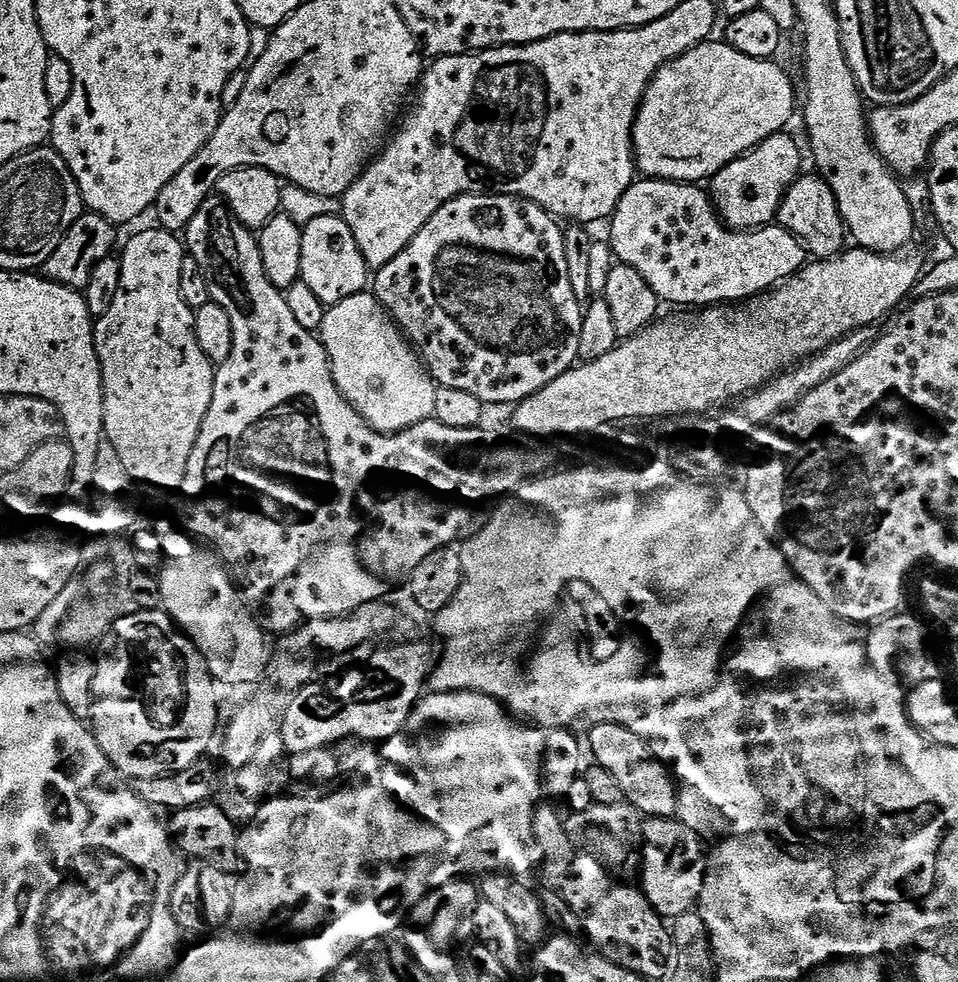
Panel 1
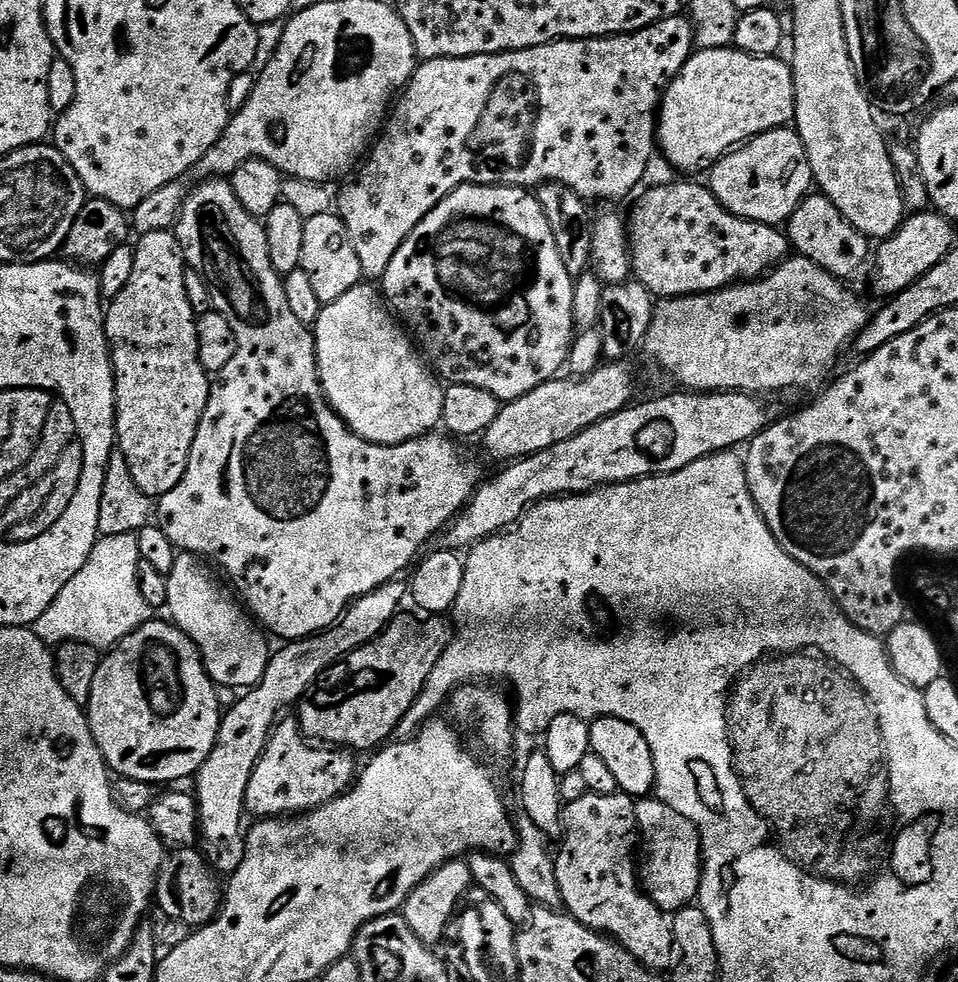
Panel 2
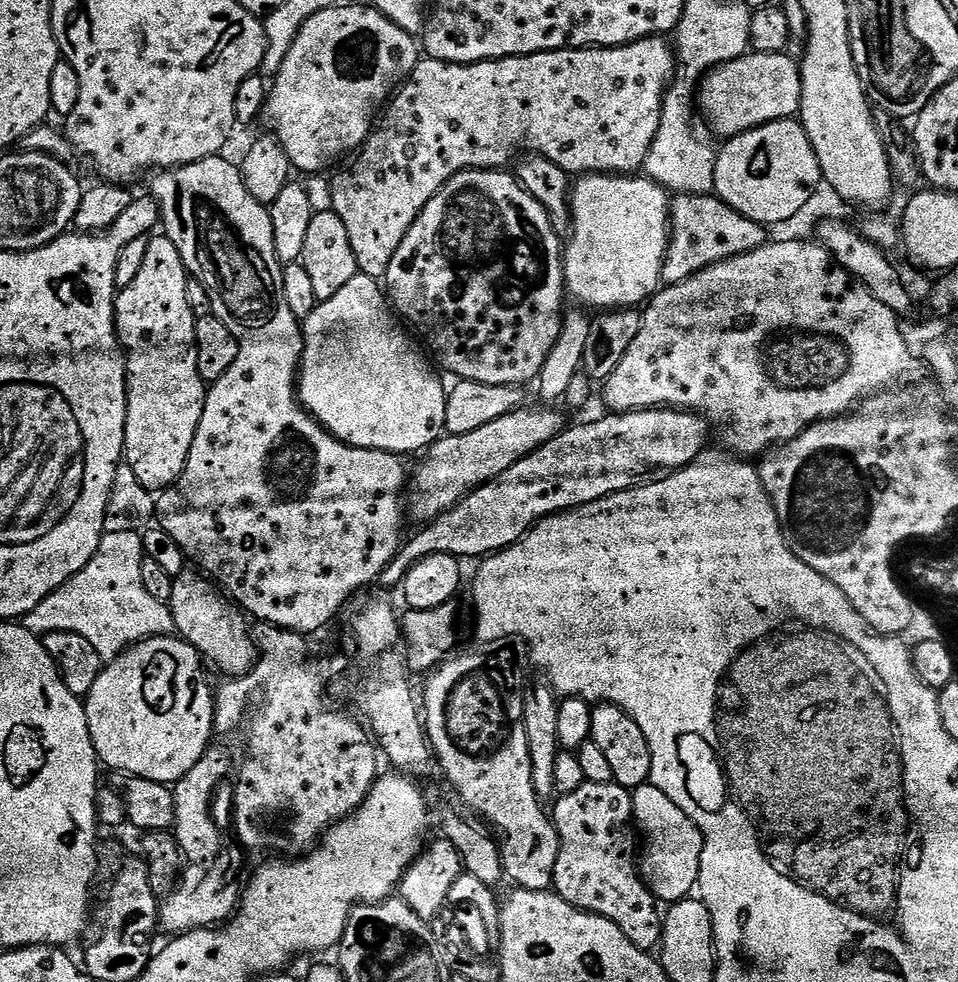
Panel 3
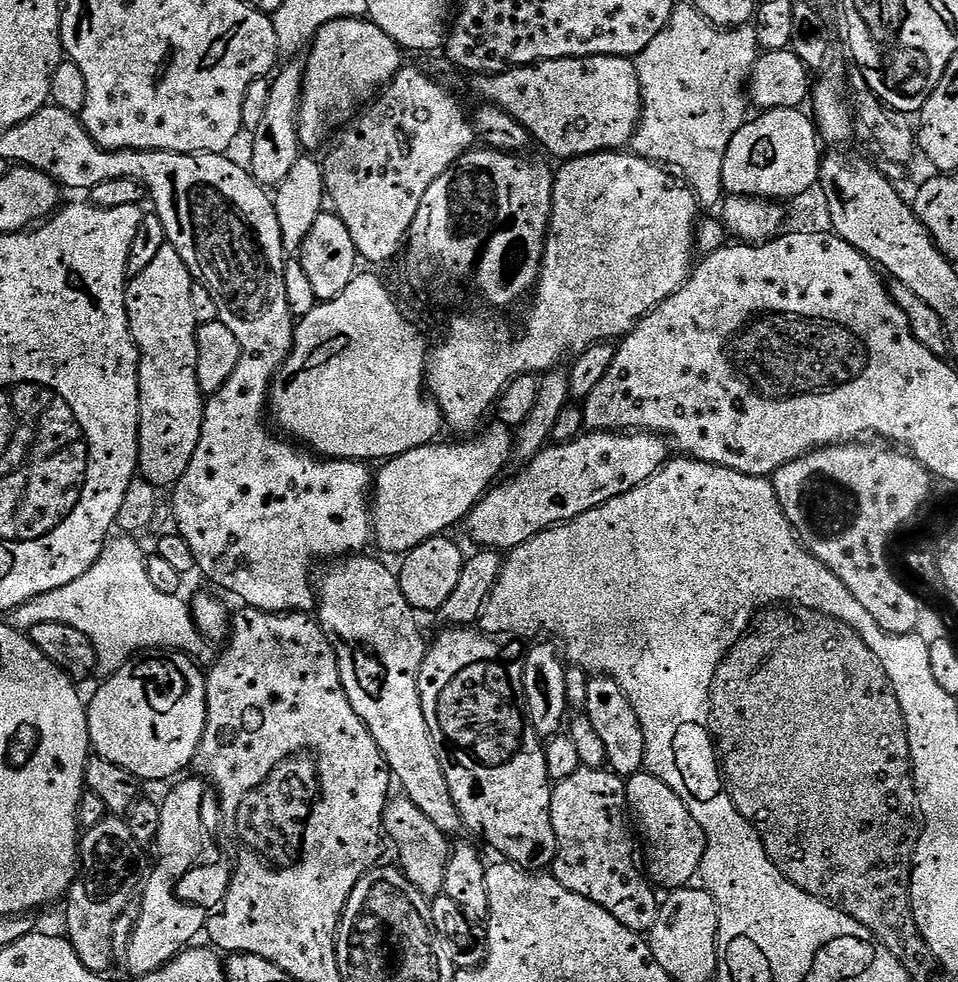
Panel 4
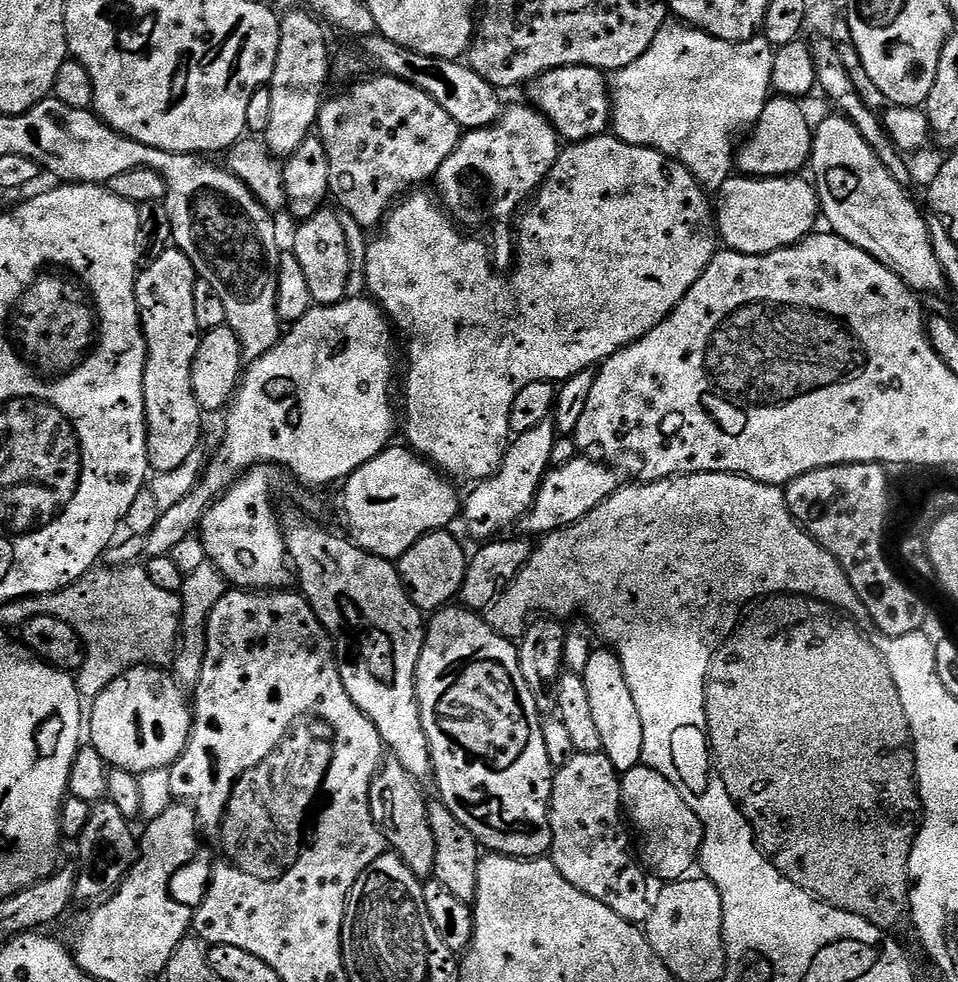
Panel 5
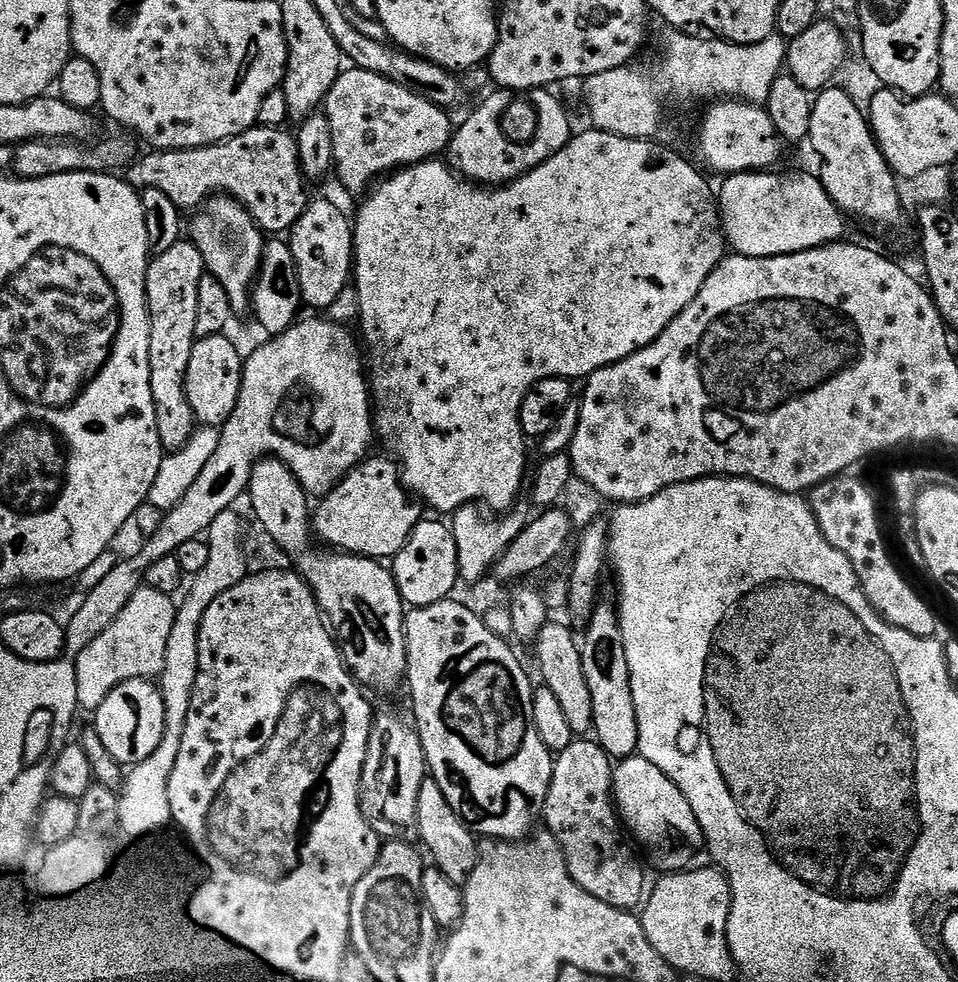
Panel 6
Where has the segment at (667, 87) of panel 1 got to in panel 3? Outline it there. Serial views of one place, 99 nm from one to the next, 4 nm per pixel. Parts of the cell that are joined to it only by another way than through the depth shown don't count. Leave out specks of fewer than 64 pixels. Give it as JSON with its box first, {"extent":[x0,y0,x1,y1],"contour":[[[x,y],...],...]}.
{"extent":[698,51,802,138],"contour":[[[749,51],[747,56],[739,56],[712,69],[698,85],[698,108],[699,111],[700,108],[704,111],[703,119],[707,127],[717,137],[731,138],[775,120],[793,119],[799,113],[802,102],[802,78],[799,63],[795,59],[792,61],[790,57],[783,52],[762,54]]]}

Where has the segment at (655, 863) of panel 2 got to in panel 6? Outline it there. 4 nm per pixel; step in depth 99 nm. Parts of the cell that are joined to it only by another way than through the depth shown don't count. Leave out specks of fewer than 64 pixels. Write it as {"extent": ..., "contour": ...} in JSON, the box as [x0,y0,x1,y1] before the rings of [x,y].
{"extent":[612,754,704,873],"contour":[[[639,754],[619,761],[612,770],[612,794],[627,831],[636,835],[637,842],[648,851],[661,873],[685,871],[693,863],[691,860],[702,852],[704,831],[690,802],[686,802],[686,794],[682,794],[654,762]]]}

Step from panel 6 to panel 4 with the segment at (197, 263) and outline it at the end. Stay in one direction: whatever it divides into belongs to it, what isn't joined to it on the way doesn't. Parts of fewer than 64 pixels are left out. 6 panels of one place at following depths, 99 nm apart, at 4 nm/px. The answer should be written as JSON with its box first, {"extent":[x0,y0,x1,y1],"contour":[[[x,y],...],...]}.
{"extent":[126,243,206,490],"contour":[[[167,243],[162,246],[162,250],[158,250],[154,262],[150,262],[150,266],[146,266],[146,270],[142,270],[142,274],[129,279],[128,289],[126,290],[126,310],[130,318],[130,330],[132,331],[136,348],[140,352],[140,429],[138,430],[138,446],[140,447],[138,458],[140,459],[140,466],[138,472],[143,479],[149,480],[158,490],[164,490],[164,487],[167,489],[175,486],[186,474],[186,470],[190,466],[190,458],[194,458],[194,450],[198,450],[198,438],[202,434],[206,396],[198,386],[198,374],[196,373],[196,367],[198,366],[196,329],[198,325],[194,318],[194,309],[190,307],[190,290],[193,283],[192,272],[186,266],[186,262],[182,262],[182,254],[178,254],[178,250],[174,250],[171,244]]]}

